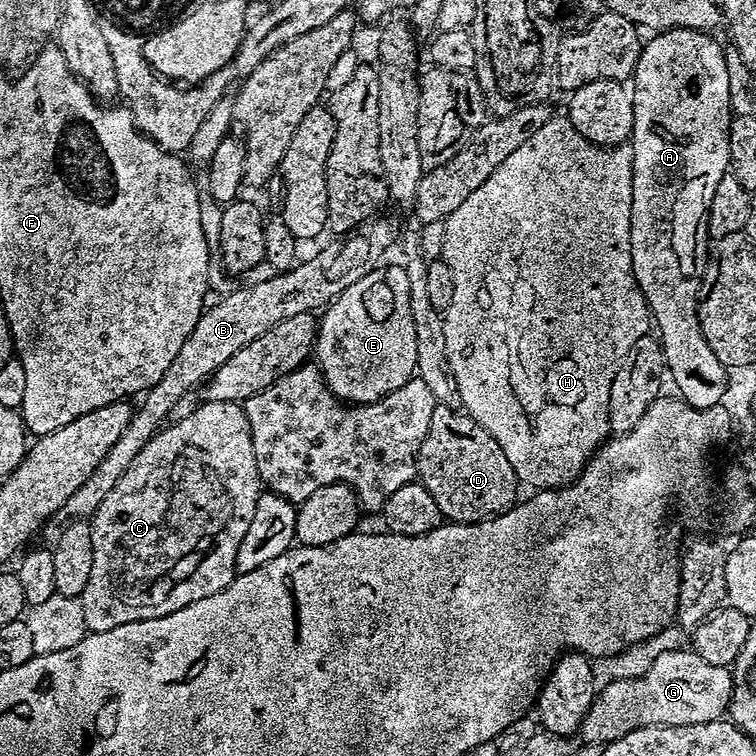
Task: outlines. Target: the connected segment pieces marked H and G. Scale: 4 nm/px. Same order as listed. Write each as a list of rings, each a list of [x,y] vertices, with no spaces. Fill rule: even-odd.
[[[556,114],[552,119],[546,122],[546,126],[542,126],[542,130],[536,133],[526,142],[522,142],[522,146],[518,146],[518,150],[514,150],[514,154],[510,154],[510,158],[506,158],[503,168],[499,168],[494,174],[490,174],[490,178],[486,178],[486,182],[482,182],[482,186],[478,186],[478,190],[474,190],[474,194],[470,194],[470,198],[466,198],[466,202],[462,202],[462,206],[458,206],[458,210],[454,210],[454,214],[450,214],[444,219],[444,229],[446,230],[446,240],[442,242],[442,258],[446,262],[446,266],[450,268],[453,274],[453,294],[446,301],[446,307],[443,309],[444,317],[444,349],[446,350],[447,371],[452,372],[452,380],[456,383],[456,392],[460,395],[463,411],[474,418],[474,422],[478,422],[478,426],[482,426],[482,430],[486,430],[486,434],[490,434],[490,438],[494,438],[494,442],[498,442],[498,446],[502,446],[502,454],[506,454],[506,458],[510,461],[510,466],[514,466],[514,474],[517,481],[521,485],[529,484],[532,490],[547,490],[550,488],[562,488],[573,484],[578,479],[584,467],[588,465],[596,449],[609,439],[610,429],[608,427],[608,419],[610,418],[610,386],[614,386],[614,374],[618,374],[618,366],[622,366],[622,358],[626,358],[626,354],[630,354],[630,346],[634,346],[634,342],[638,342],[638,338],[649,335],[650,332],[650,313],[648,304],[644,301],[644,295],[640,293],[640,287],[636,284],[636,279],[632,273],[632,259],[630,258],[630,206],[632,205],[632,150],[631,147],[621,146],[618,148],[597,148],[596,145],[590,143],[586,138],[582,138],[582,134],[578,134],[578,130],[574,130],[574,126],[569,122],[567,115]]]
[[[691,650],[664,653],[646,674],[632,680],[611,680],[599,689],[578,733],[581,745],[612,744],[635,728],[651,724],[686,726],[721,719],[732,701],[732,673],[722,666],[710,666]]]

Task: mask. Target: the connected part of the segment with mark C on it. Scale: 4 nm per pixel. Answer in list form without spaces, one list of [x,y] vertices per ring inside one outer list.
[[[204,400],[197,403],[194,414],[190,414],[190,418],[172,420],[167,426],[161,427],[155,436],[149,438],[146,446],[138,450],[138,458],[130,462],[130,470],[126,470],[126,474],[118,478],[118,486],[114,486],[114,490],[106,494],[102,506],[98,506],[98,510],[91,517],[94,566],[90,566],[90,578],[86,582],[86,590],[79,596],[86,614],[88,631],[105,632],[114,630],[114,626],[126,626],[126,622],[138,622],[165,616],[174,610],[182,610],[182,606],[190,606],[190,602],[210,598],[210,594],[218,594],[223,588],[228,588],[232,579],[238,575],[236,571],[238,546],[242,546],[242,537],[246,535],[246,529],[250,527],[250,521],[254,518],[254,506],[258,506],[261,491],[262,485],[254,458],[250,422],[239,403]]]

